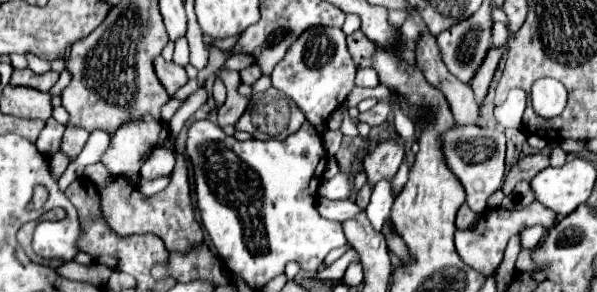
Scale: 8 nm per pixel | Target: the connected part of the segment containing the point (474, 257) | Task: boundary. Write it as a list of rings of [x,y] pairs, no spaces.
[[[538,200],[532,202],[530,206],[522,208],[522,210],[504,210],[504,208],[492,208],[488,210],[486,214],[482,214],[480,222],[478,222],[478,228],[474,230],[464,230],[464,232],[456,232],[456,250],[458,250],[458,256],[470,266],[474,268],[476,272],[480,274],[486,274],[490,276],[498,264],[502,262],[502,256],[504,256],[504,250],[506,250],[506,244],[512,236],[520,234],[524,228],[530,228],[534,224],[540,224],[544,228],[552,228],[556,224],[556,214],[554,210],[542,206]]]

